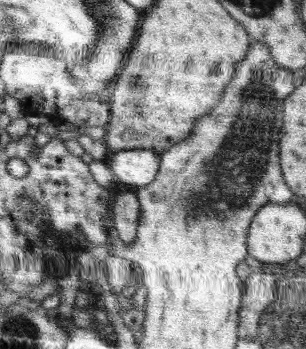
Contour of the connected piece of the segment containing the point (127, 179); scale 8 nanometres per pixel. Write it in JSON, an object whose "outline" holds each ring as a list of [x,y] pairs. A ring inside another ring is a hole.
{"outline":[[[131,149],[111,154],[107,161],[120,182],[141,189],[155,180],[161,158],[153,150]]]}

